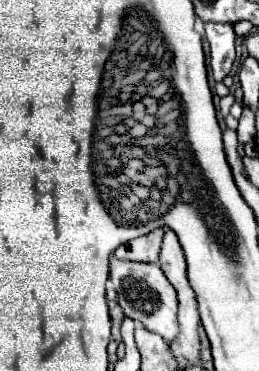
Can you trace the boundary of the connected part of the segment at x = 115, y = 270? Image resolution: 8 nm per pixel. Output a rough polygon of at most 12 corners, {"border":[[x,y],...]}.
{"border":[[112,259],[126,317],[178,337],[178,295],[156,263]]}

